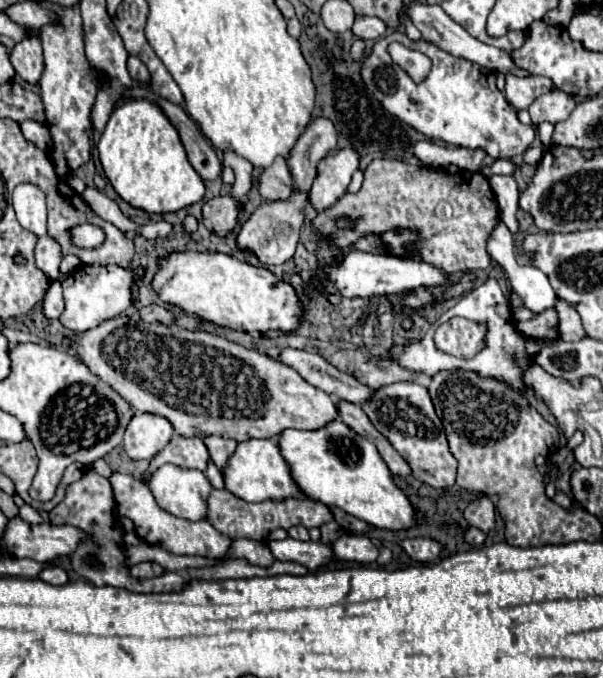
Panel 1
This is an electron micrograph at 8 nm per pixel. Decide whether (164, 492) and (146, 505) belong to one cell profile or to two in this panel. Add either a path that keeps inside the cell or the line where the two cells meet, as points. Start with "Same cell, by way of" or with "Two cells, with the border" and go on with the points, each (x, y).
Two cells, with the border (145, 479), (159, 507), (167, 511), (167, 513), (171, 513), (175, 517), (190, 519), (191, 521), (200, 521), (205, 518)

